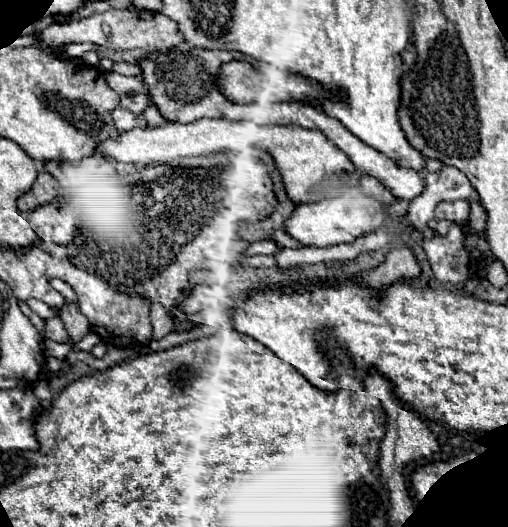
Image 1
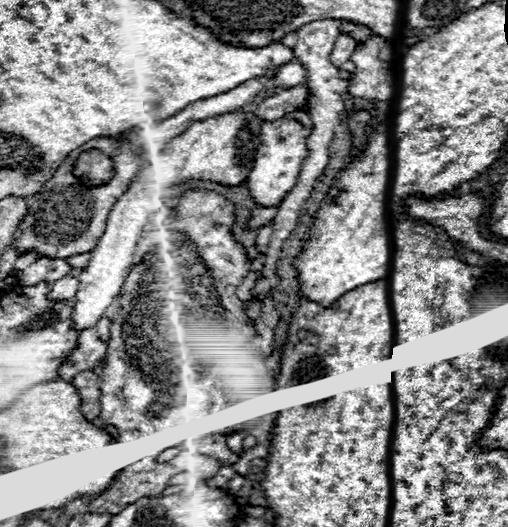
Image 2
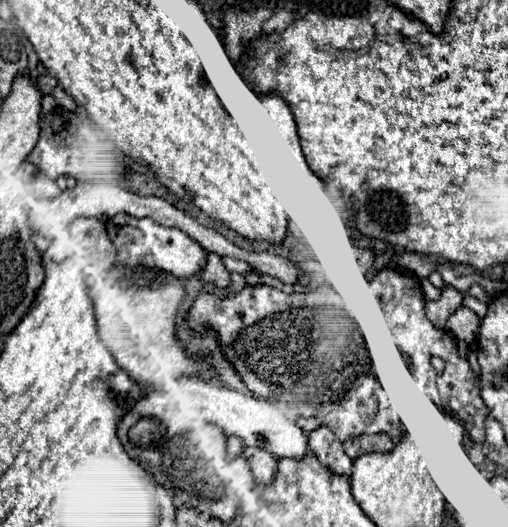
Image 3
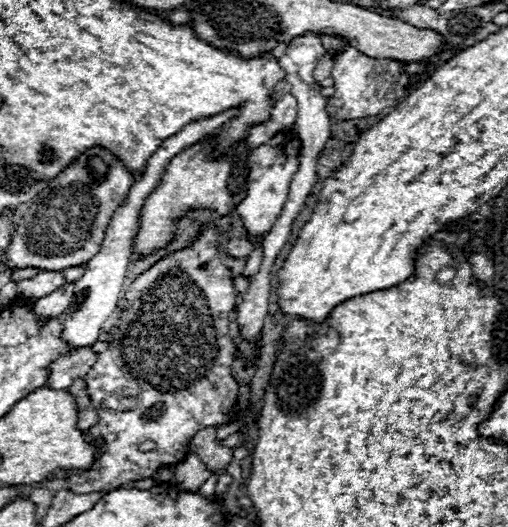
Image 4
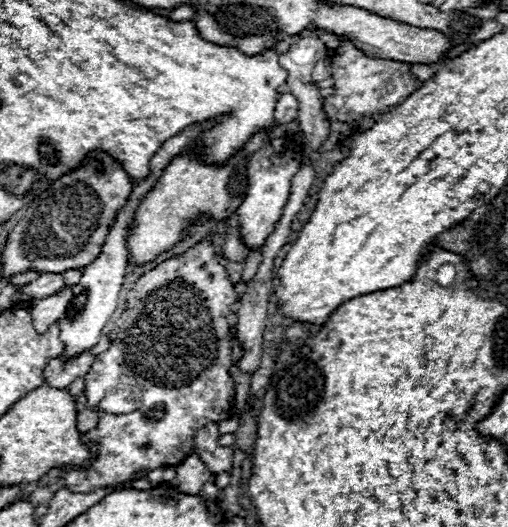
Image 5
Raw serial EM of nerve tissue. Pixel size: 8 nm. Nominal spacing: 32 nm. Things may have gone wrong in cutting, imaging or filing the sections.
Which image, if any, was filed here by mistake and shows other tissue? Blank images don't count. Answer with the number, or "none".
none

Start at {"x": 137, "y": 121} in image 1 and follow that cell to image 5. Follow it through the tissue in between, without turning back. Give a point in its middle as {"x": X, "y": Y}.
{"x": 44, "y": 312}

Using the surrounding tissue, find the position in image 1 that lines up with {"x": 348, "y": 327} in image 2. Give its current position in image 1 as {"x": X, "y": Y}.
{"x": 242, "y": 369}

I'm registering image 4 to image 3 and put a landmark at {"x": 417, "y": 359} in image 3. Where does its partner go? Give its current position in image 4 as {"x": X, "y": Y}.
{"x": 154, "y": 426}

